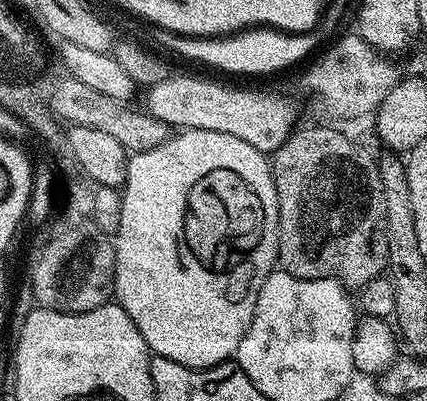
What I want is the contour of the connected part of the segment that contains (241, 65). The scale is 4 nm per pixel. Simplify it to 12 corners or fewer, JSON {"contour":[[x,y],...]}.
{"contour":[[252,28],[169,49],[227,74],[275,74],[320,49],[318,29]]}

